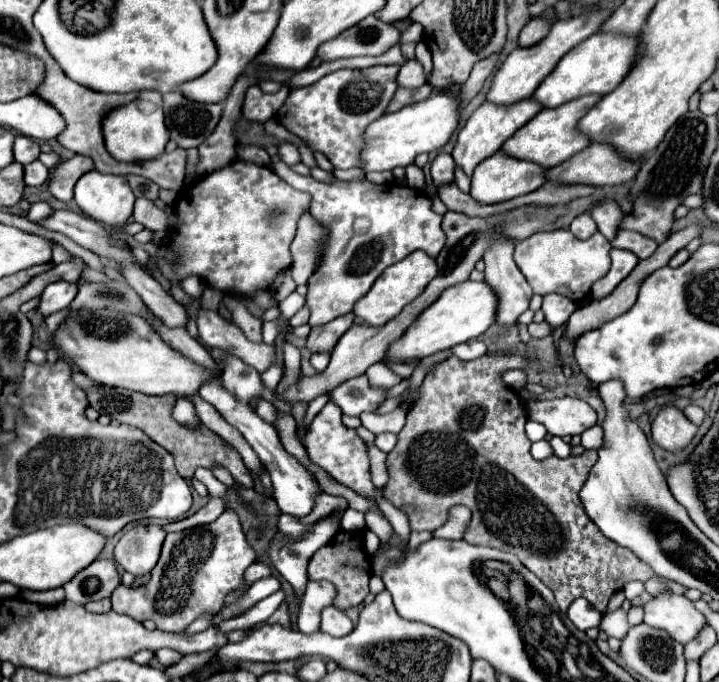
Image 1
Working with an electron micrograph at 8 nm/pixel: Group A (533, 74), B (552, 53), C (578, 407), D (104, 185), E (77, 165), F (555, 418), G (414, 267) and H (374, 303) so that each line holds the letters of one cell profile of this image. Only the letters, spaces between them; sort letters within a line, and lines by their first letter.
A B
C F
D
E
G H

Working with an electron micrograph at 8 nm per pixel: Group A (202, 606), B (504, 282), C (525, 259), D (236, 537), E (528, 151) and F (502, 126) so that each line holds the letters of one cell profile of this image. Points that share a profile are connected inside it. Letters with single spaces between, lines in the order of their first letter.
A D
B
C
E
F

